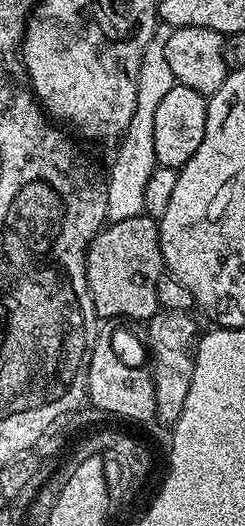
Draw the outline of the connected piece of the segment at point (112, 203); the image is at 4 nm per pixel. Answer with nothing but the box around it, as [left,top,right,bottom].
[106,24,177,221]

